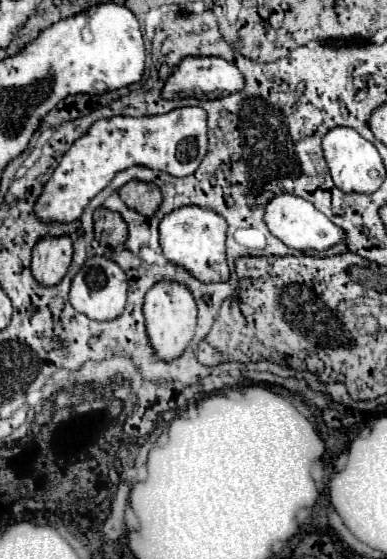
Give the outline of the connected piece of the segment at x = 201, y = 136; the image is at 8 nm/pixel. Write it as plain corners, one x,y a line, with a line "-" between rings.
199,106
175,108
157,116
113,116
91,124
91,128
73,142
35,204
35,214
45,220
71,222
81,216
93,196
97,196
119,170
135,164
163,170
173,176
189,176
197,170
207,152
207,112

